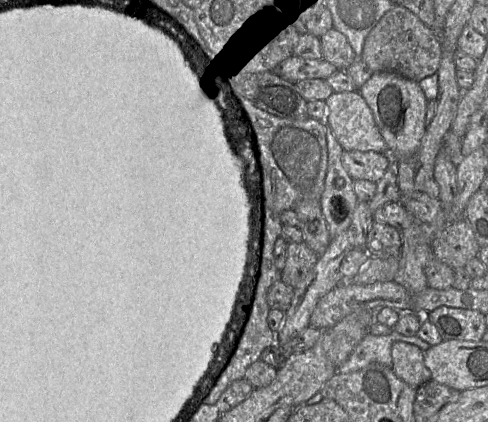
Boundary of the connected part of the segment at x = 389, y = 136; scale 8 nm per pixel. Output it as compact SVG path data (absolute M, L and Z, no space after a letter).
M390 72L373 73L360 87L360 94L371 108L376 124L388 146L391 156L414 154L426 133L426 112L428 100L419 83Z

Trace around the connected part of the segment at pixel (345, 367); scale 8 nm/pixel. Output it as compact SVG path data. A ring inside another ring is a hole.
M396 331L388 336L376 336L369 332L357 345L348 359L338 368L338 372L349 374L366 368L371 364L392 365L392 346L405 342L419 347L426 352L431 346L418 336L404 336Z

